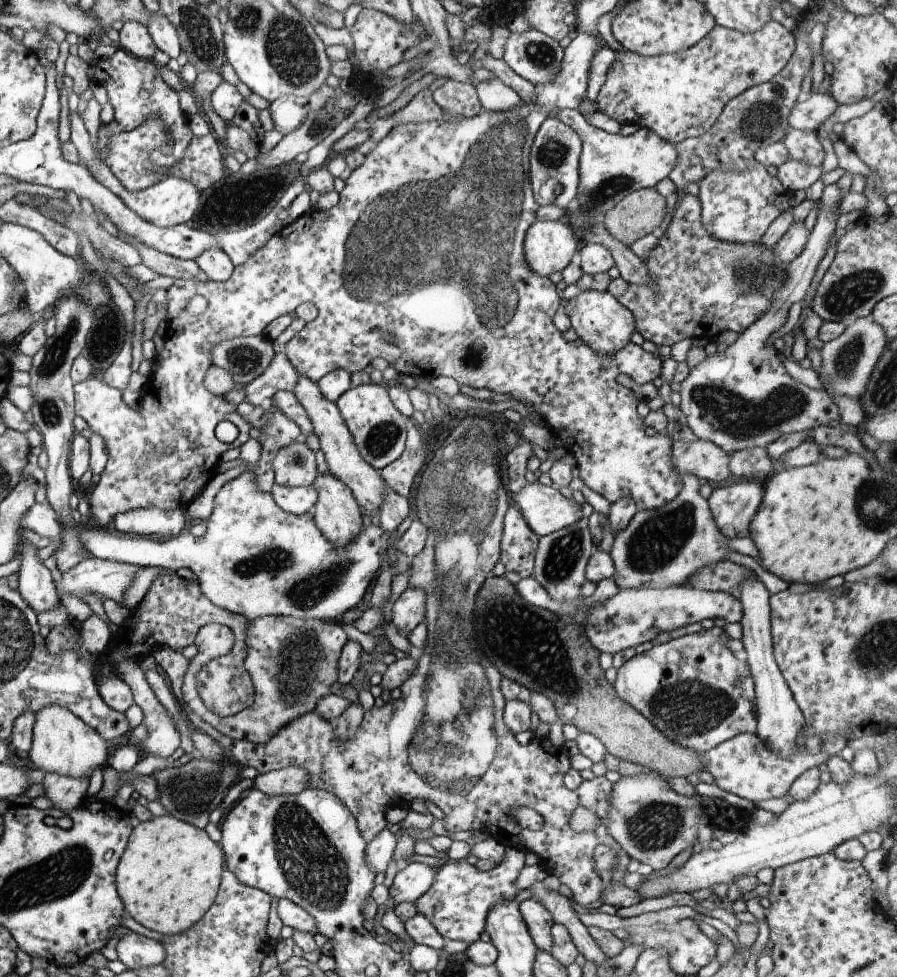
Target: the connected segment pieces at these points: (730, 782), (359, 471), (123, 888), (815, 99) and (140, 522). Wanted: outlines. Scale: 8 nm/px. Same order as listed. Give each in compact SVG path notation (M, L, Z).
M754 733L738 734L722 742L710 751L702 753L700 760L706 762L706 771L714 776L714 783L718 788L748 800L755 807L757 802L789 795L794 780L812 768L822 768L828 756L828 753L820 751L819 754L792 754L780 758L778 754L770 752Z
M297 372L297 381L295 382L293 393L298 402L305 408L307 415L313 424L313 432L319 438L321 450L324 452L325 461L328 470L342 482L345 482L353 492L358 501L362 514L371 515L378 518L378 510L385 495L385 482L379 471L369 462L366 462L359 453L355 445L352 433L345 423L344 418L338 410L337 404L328 400L320 390L319 384L307 377L304 373Z
M164 815L132 829L115 879L126 914L150 930L175 935L187 931L214 904L225 868L222 847L204 829Z
M814 93L806 102L797 103L788 116L788 124L793 129L815 132L836 112L838 102L830 94Z
M146 507L128 510L114 516L112 526L124 534L165 540L178 536L186 526L186 519L185 511Z

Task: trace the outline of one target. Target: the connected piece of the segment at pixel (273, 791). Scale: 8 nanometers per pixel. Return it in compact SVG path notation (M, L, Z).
M288 766L287 768L259 774L253 780L254 789L267 796L296 795L309 787L310 774L304 768Z

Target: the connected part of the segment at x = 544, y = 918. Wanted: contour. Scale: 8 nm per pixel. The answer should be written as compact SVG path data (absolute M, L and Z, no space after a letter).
M535 899L523 900L519 904L519 910L525 925L528 929L528 934L532 938L532 942L544 952L550 953L552 950L552 928L554 921L550 912Z

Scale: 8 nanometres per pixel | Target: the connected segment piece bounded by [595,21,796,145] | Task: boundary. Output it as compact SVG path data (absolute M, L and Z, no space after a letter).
M768 22L754 34L742 34L716 25L710 34L686 50L656 56L642 56L632 51L615 52L616 58L607 72L604 86L595 100L602 112L621 125L636 124L653 130L673 145L690 137L699 137L716 122L726 103L746 90L774 79L790 62L795 52L794 33L778 22Z

